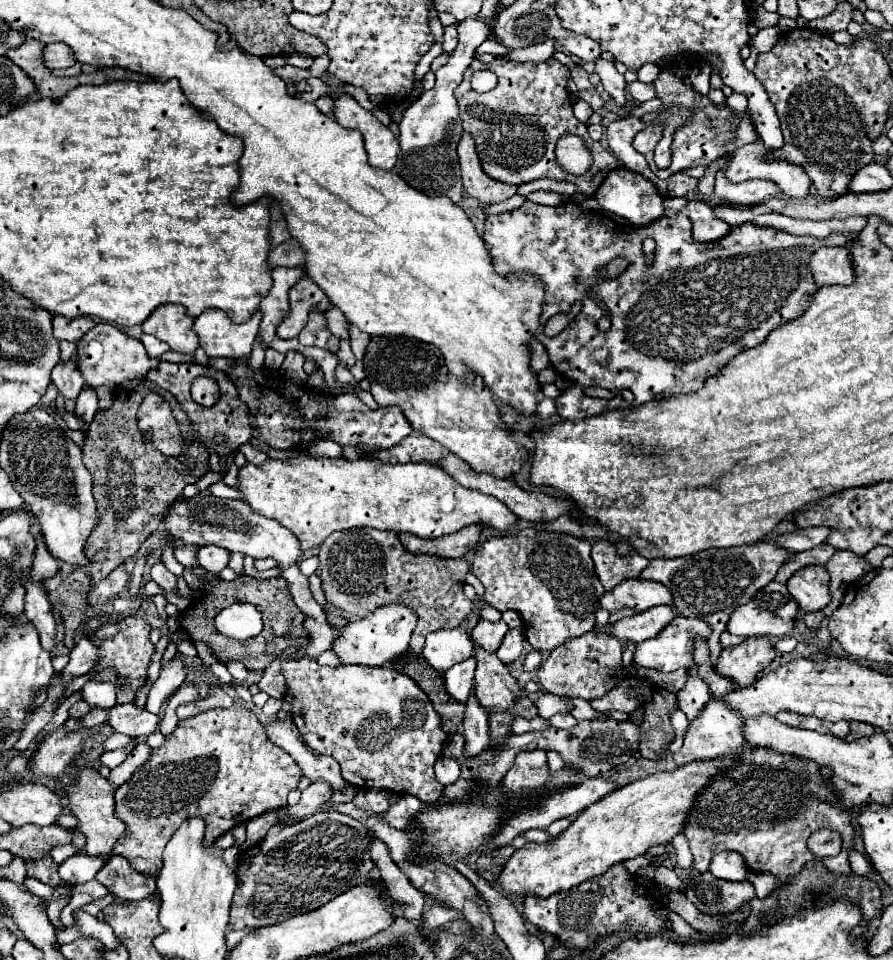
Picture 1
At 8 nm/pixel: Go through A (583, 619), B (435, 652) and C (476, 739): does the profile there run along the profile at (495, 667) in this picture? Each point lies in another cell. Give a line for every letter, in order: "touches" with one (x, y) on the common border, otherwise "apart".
A: apart
B: touches (472, 648)
C: touches (478, 701)

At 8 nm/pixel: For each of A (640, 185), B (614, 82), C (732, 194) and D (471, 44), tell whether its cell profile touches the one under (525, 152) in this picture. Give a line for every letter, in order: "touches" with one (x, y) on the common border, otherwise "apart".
A: touches (604, 179)
B: apart
C: apart
D: touches (455, 96)

